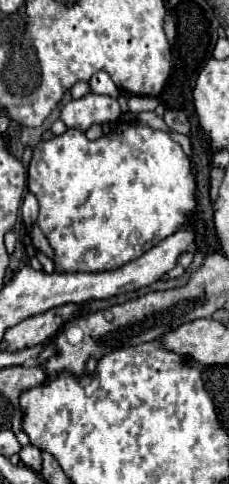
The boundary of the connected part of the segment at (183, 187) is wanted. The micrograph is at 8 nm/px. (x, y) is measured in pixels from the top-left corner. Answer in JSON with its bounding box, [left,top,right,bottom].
[29,122,197,272]

